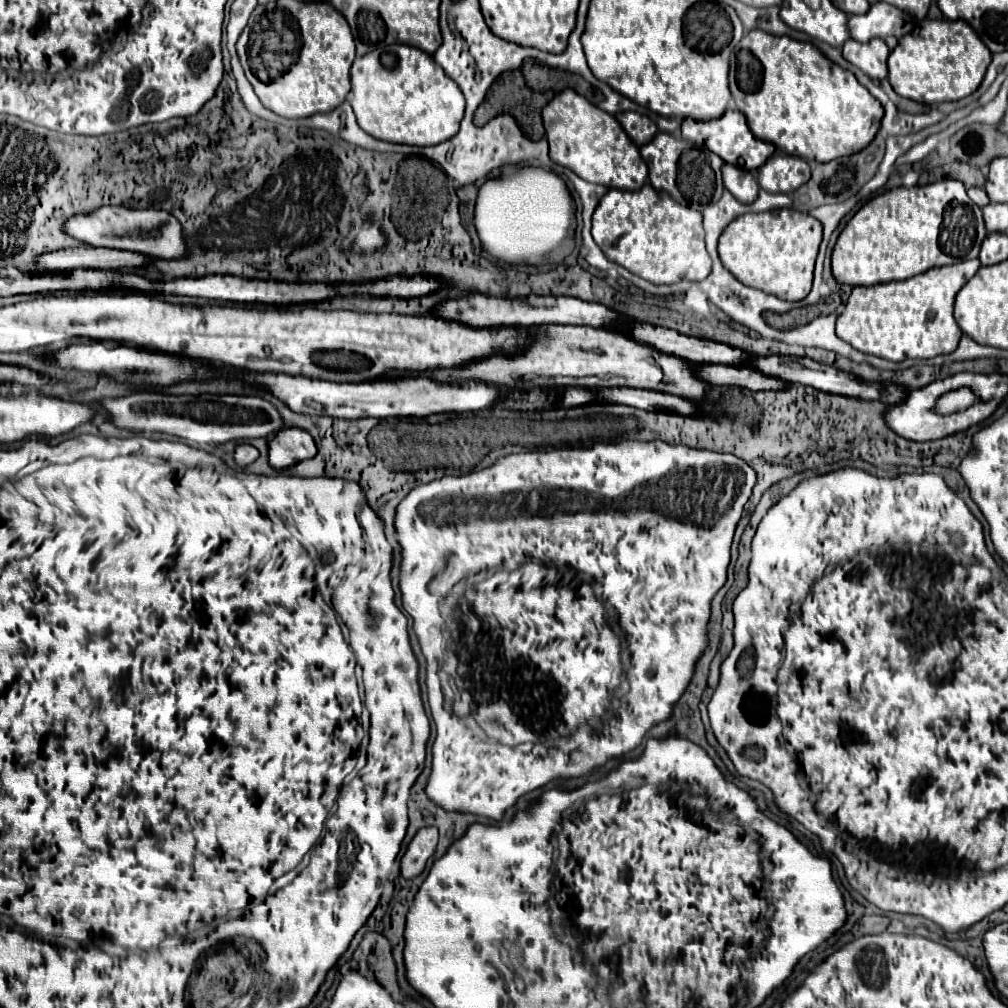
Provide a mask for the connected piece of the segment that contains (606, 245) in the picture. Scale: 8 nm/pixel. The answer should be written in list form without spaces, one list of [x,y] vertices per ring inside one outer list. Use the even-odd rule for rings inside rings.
[[[649,183],[637,191],[609,189],[593,213],[593,239],[607,259],[655,285],[671,285],[683,279],[703,281],[711,271],[703,237],[701,213],[675,203]]]

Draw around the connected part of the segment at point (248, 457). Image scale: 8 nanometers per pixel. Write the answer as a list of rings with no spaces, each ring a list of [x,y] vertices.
[[[241,443],[241,445],[237,445],[237,449],[235,449],[235,463],[237,463],[239,467],[251,465],[257,457],[259,457],[259,451],[257,451],[253,445],[249,445],[249,443]]]

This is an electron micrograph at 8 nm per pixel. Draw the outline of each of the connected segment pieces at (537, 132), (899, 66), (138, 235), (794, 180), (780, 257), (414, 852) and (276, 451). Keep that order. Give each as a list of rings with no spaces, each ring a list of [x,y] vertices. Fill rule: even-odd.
[[[515,69],[515,71],[505,71],[505,73],[501,73],[501,75],[493,81],[491,89],[487,91],[485,101],[483,101],[481,107],[475,111],[475,125],[483,127],[491,117],[501,115],[501,113],[509,113],[509,115],[517,121],[517,125],[521,127],[521,131],[523,131],[527,137],[531,137],[533,141],[539,141],[539,139],[545,137],[545,129],[543,129],[543,123],[541,123],[541,109],[545,107],[545,103],[551,101],[551,97],[553,97],[551,91],[539,93],[539,91],[529,89],[529,87],[525,85],[523,75],[521,75],[519,69]]]
[[[923,19],[911,33],[899,39],[899,45],[889,55],[889,83],[897,95],[919,103],[959,101],[977,91],[989,63],[991,51],[965,21]]]
[[[99,207],[91,215],[75,215],[65,223],[65,231],[79,239],[85,241],[93,247],[111,247],[111,249],[129,249],[129,251],[139,251],[147,253],[153,257],[161,259],[181,259],[185,251],[183,241],[183,227],[181,223],[167,211],[157,211],[157,209],[143,209],[143,211],[133,211],[125,207]]]
[[[773,155],[757,169],[757,181],[769,193],[793,193],[809,175],[807,161],[793,155]]]
[[[795,209],[747,213],[731,221],[721,233],[719,257],[723,267],[741,283],[785,301],[801,301],[811,291],[821,231],[823,227],[815,217]]]
[[[423,827],[417,831],[405,855],[401,857],[401,875],[405,879],[415,879],[417,875],[423,873],[427,861],[433,857],[437,849],[437,841],[439,841],[437,827]]]
[[[287,427],[269,441],[269,465],[277,471],[313,459],[315,455],[317,447],[313,437],[299,427]]]

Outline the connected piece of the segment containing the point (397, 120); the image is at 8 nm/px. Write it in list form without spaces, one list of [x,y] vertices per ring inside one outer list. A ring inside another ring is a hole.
[[[389,45],[357,57],[351,67],[351,105],[359,127],[375,139],[405,145],[437,145],[459,131],[465,111],[461,89],[425,51]]]

